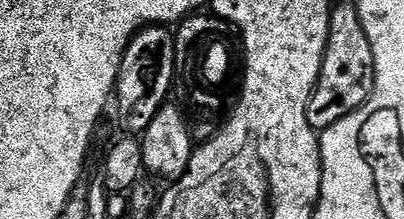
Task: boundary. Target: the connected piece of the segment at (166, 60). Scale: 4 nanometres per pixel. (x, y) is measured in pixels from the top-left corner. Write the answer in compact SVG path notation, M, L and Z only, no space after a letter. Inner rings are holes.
M147 24L128 42L122 55L118 83L116 85L116 104L118 100L118 124L126 134L141 134L148 130L148 122L171 99L170 87L176 84L174 71L174 32L160 24Z

